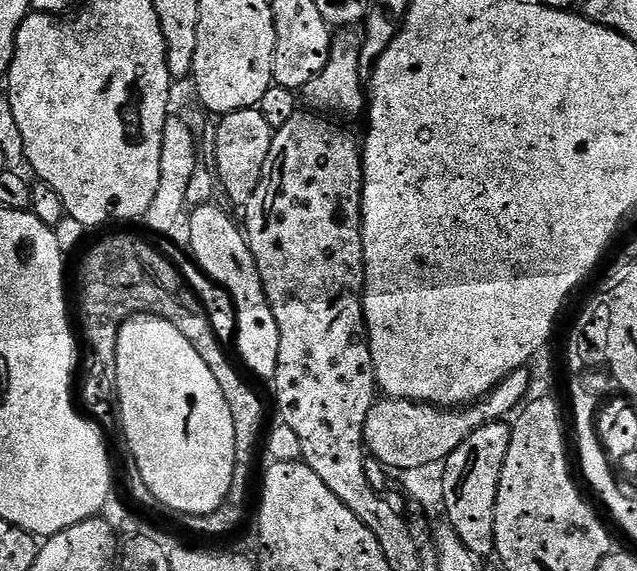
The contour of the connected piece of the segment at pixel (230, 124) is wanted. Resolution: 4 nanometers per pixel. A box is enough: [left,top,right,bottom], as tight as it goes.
[215,108,274,207]

